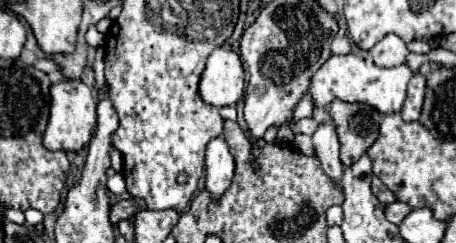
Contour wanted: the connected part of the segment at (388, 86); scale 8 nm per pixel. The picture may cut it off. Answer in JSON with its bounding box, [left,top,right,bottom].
[309,54,413,114]

